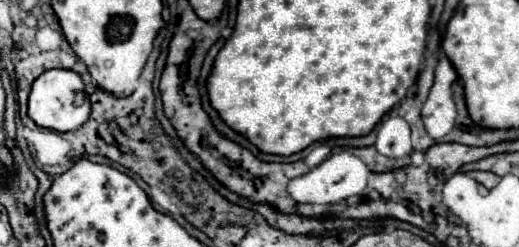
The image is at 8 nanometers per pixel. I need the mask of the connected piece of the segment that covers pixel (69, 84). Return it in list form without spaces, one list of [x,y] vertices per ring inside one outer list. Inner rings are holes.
[[[46,70],[40,74],[28,96],[28,116],[40,126],[56,132],[70,132],[80,128],[90,116],[90,104],[84,94],[82,78],[74,70]]]

